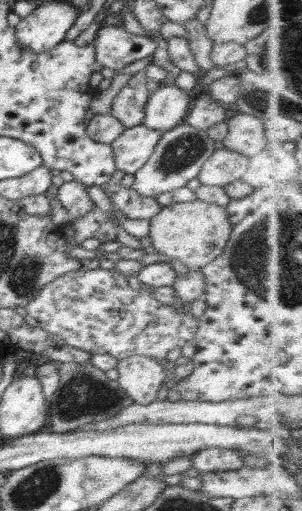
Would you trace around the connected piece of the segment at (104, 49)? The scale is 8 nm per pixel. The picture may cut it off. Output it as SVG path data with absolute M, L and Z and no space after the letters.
M109 23L97 31L92 46L99 64L118 70L153 55L159 44L145 36L135 36L123 26Z

